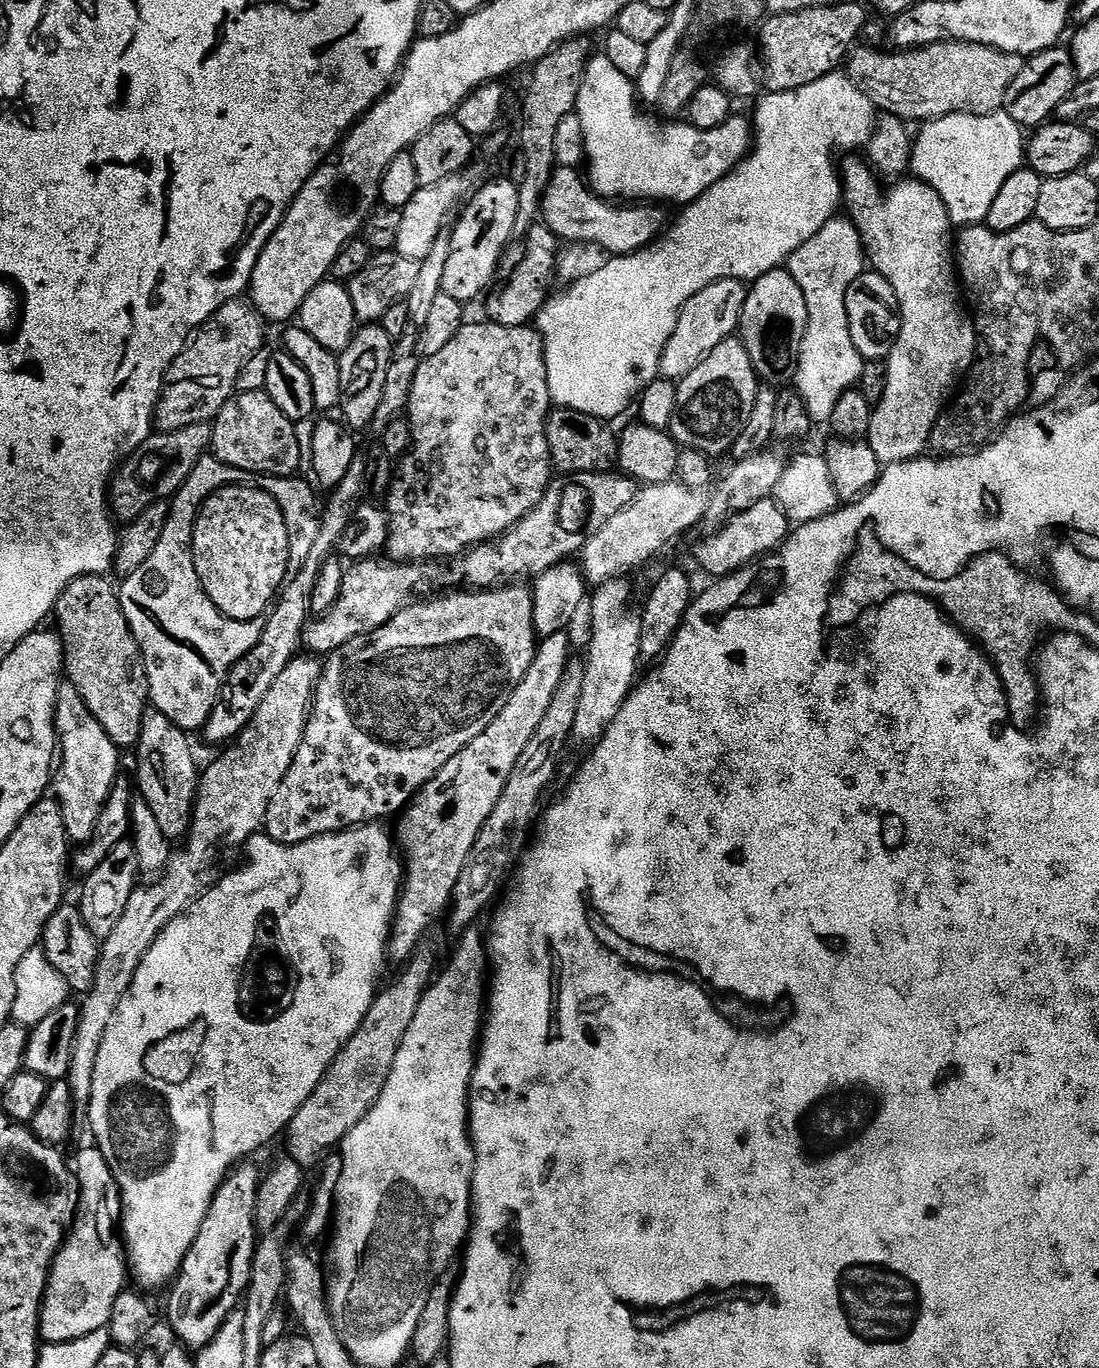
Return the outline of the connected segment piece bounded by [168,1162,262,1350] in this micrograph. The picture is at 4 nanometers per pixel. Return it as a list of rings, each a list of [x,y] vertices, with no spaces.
[[[244,1162],[229,1172],[227,1179],[216,1191],[216,1197],[204,1222],[202,1230],[194,1246],[184,1259],[184,1267],[180,1269],[174,1283],[171,1285],[172,1297],[168,1300],[168,1324],[177,1336],[179,1343],[189,1350],[199,1350],[207,1347],[222,1330],[222,1326],[241,1307],[252,1277],[252,1267],[256,1257],[258,1231],[256,1228],[256,1203],[262,1179],[254,1165]]]

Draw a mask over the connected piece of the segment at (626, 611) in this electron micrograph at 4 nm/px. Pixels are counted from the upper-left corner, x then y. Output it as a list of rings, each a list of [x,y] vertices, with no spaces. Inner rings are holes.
[[[617,578],[599,585],[588,602],[590,610],[590,644],[585,659],[581,701],[572,731],[573,741],[593,743],[617,717],[618,710],[635,687],[640,666],[641,620],[639,613],[630,610],[632,590],[627,579]]]

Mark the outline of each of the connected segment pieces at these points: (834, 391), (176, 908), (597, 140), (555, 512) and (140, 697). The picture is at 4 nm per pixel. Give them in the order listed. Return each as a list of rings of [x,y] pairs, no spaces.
[[[833,218],[810,238],[794,254],[788,257],[786,267],[788,273],[802,286],[806,294],[806,306],[808,307],[808,325],[806,326],[806,338],[802,338],[802,350],[800,361],[796,371],[795,385],[799,388],[802,398],[806,402],[806,410],[811,414],[813,421],[828,422],[834,414],[834,406],[848,389],[855,389],[860,382],[860,375],[864,372],[866,363],[858,354],[854,346],[854,338],[850,338],[850,322],[846,314],[846,294],[852,283],[866,270],[866,253],[864,243],[860,241],[860,231],[856,229],[851,219]]]
[[[292,668],[282,670],[274,686],[270,686],[266,698],[262,698],[262,706],[258,706],[248,727],[227,745],[226,750],[221,751],[224,753],[209,768],[203,769],[196,809],[192,812],[192,826],[183,845],[185,848],[181,852],[180,849],[173,851],[168,870],[159,880],[151,886],[136,887],[134,894],[130,894],[130,902],[126,902],[122,922],[118,922],[118,926],[114,926],[114,934],[107,936],[100,944],[96,985],[83,997],[84,1004],[79,1005],[80,1021],[74,1040],[74,1058],[66,1077],[77,1109],[87,1109],[92,1103],[98,1050],[104,1048],[112,1019],[127,997],[142,958],[165,926],[212,887],[212,860],[208,855],[215,848],[222,847],[224,840],[243,846],[265,827],[272,800],[286,778],[304,737],[304,727],[308,724],[308,713],[314,699],[309,689],[300,691],[300,678],[295,672]]]
[[[603,54],[593,55],[592,59],[588,61],[588,69],[584,71],[584,81],[580,87],[580,93],[578,94],[575,115],[579,116],[582,122],[582,130],[584,131],[584,155],[586,157],[586,169],[588,168],[586,176],[590,181],[592,191],[595,192],[597,196],[605,198],[623,198],[628,202],[664,202],[660,200],[669,200],[672,204],[687,206],[693,204],[706,190],[710,190],[710,186],[714,186],[722,178],[726,178],[726,174],[730,174],[734,171],[734,169],[744,161],[745,156],[752,150],[752,145],[754,143],[754,124],[749,117],[747,120],[746,117],[740,116],[740,114],[734,114],[726,123],[722,126],[718,126],[714,130],[704,130],[698,126],[694,126],[691,122],[683,122],[684,124],[676,124],[680,122],[668,122],[668,125],[663,128],[654,117],[643,116],[643,114],[640,113],[639,107],[641,108],[641,105],[638,103],[638,93],[633,77],[622,74],[622,70],[618,70],[618,66],[614,66],[614,62],[610,62],[607,56]]]
[[[620,470],[564,474],[553,479],[542,502],[533,512],[523,516],[517,522],[516,527],[508,529],[504,535],[497,536],[494,540],[468,549],[453,563],[457,563],[453,568],[447,568],[444,565],[447,563],[444,562],[389,562],[384,558],[355,561],[351,565],[352,569],[349,567],[344,573],[342,594],[338,598],[338,602],[334,602],[334,606],[325,616],[309,619],[308,625],[304,627],[303,647],[317,652],[320,658],[327,657],[328,653],[336,652],[342,646],[346,646],[346,642],[364,636],[367,632],[372,632],[375,628],[381,628],[386,622],[390,622],[390,618],[394,618],[394,614],[398,614],[403,608],[413,603],[414,597],[428,598],[441,590],[455,589],[457,586],[463,585],[460,584],[463,580],[468,583],[465,585],[472,590],[491,590],[497,586],[507,585],[509,582],[531,581],[556,564],[565,563],[574,552],[579,553],[583,549],[584,543],[595,532],[602,530],[602,526],[606,526],[606,522],[610,522],[610,518],[614,518],[614,514],[618,514],[618,510],[626,510],[626,506],[630,506],[630,502],[634,502],[637,491],[637,481]]]
[[[107,575],[83,576],[72,580],[56,603],[54,613],[55,627],[58,629],[60,641],[64,643],[64,662],[67,679],[82,694],[88,709],[102,722],[103,729],[121,750],[132,750],[142,734],[144,713],[149,711],[148,675],[144,665],[144,656],[140,653],[138,642],[130,630],[130,622],[126,622],[126,614],[122,610],[120,593],[117,585],[108,581]]]

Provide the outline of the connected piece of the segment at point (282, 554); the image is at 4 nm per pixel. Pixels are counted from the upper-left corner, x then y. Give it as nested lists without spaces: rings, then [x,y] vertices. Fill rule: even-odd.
[[[250,484],[220,488],[203,504],[196,519],[192,553],[199,580],[220,612],[236,621],[257,620],[273,605],[290,572],[291,532],[287,516],[267,489],[252,488]]]

